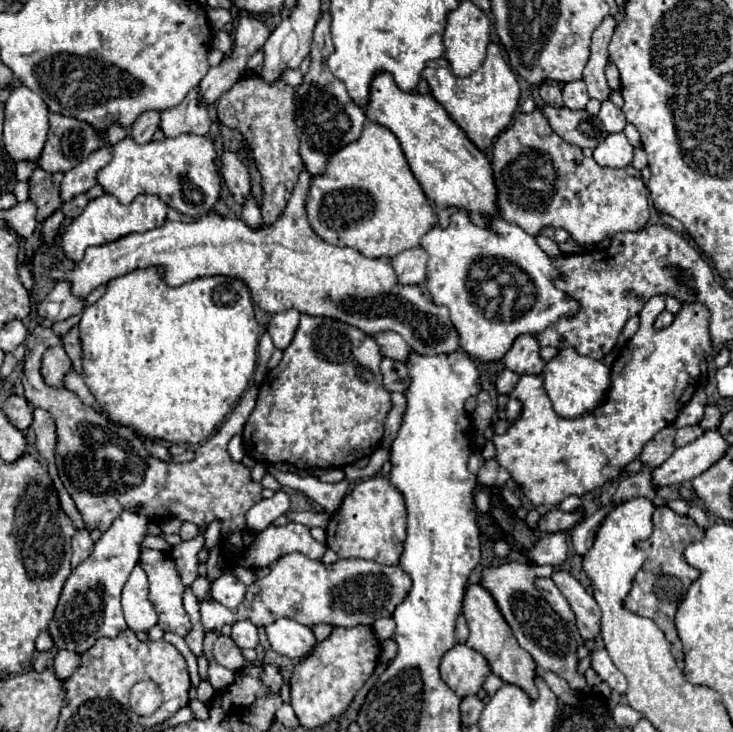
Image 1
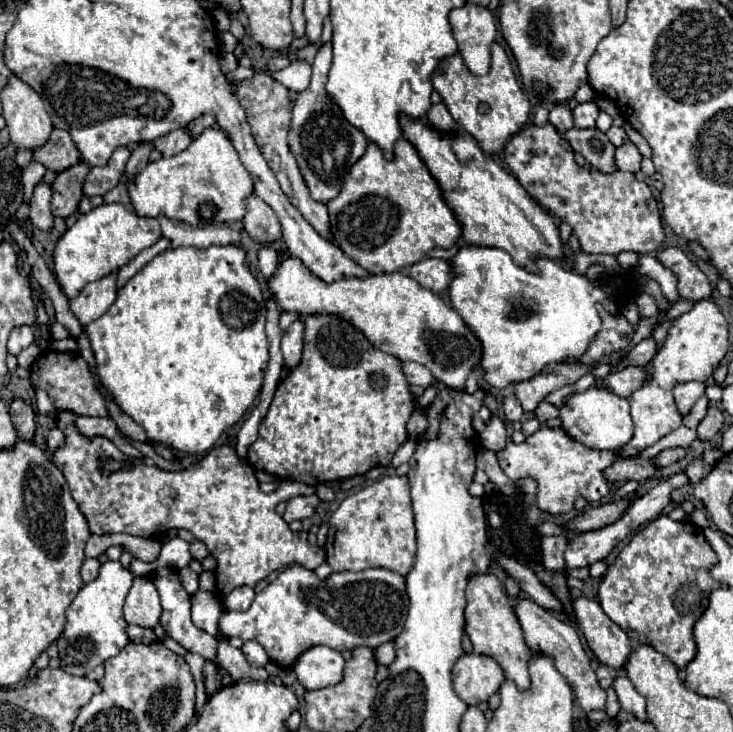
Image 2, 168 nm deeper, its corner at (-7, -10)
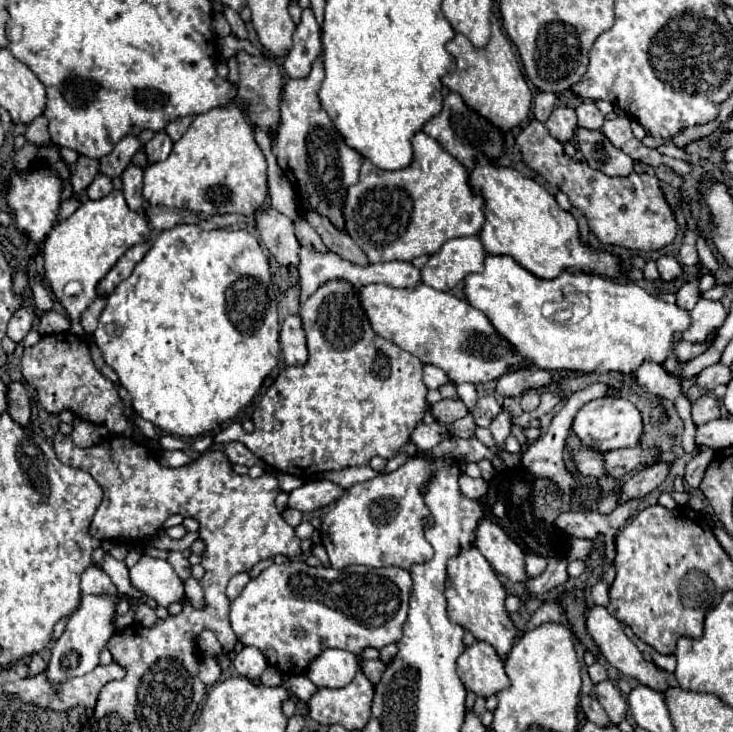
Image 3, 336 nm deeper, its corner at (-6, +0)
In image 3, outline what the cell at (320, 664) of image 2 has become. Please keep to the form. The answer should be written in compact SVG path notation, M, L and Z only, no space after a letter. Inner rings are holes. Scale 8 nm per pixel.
M326 648L306 670L306 676L318 688L342 688L350 684L356 670L360 666L360 658L336 648Z

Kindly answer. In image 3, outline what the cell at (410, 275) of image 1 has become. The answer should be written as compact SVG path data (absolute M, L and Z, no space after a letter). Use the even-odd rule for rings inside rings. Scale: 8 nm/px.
M478 236L452 238L440 252L430 256L428 264L422 268L422 282L434 290L446 292L460 284L468 274L484 270L486 250Z

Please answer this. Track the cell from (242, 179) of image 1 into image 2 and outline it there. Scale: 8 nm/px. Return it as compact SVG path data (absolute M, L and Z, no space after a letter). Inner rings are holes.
M249 194L245 198L245 208L247 214L243 218L243 226L255 242L271 244L281 238L281 224L275 212L257 194Z

